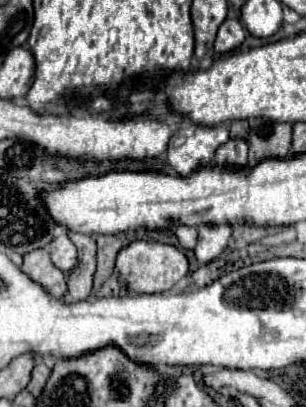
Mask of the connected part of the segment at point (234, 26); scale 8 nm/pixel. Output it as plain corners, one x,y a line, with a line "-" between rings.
226,18
222,26
218,28
216,40
214,40
214,52
216,54
228,54
236,50
244,42
244,30
236,18

